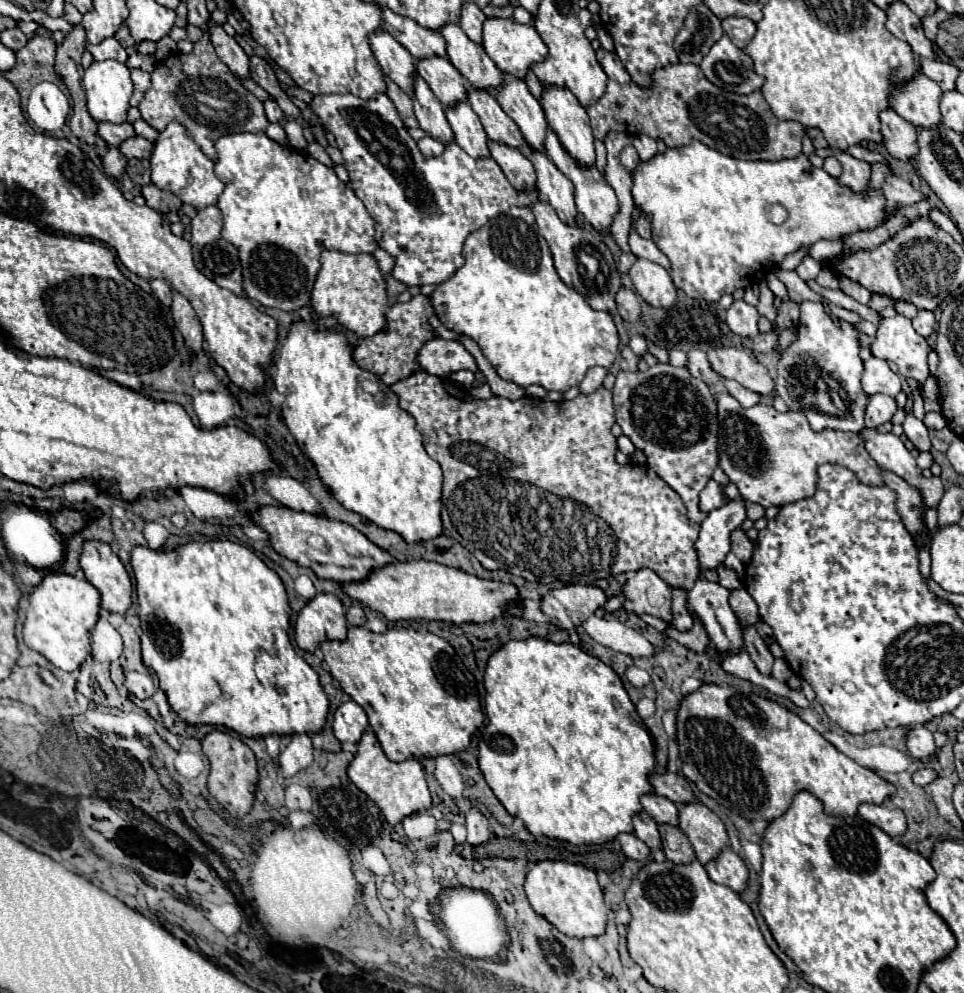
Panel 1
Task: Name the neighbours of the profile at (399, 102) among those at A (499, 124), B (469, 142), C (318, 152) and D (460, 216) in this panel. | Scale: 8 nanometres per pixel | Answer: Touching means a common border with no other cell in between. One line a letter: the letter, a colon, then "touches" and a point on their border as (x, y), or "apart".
A: apart
B: apart
C: apart
D: touches (397, 111)

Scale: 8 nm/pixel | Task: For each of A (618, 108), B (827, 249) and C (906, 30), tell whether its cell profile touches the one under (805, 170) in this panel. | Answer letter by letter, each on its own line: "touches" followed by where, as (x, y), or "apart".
A: touches (732, 156)
B: touches (825, 239)
C: apart

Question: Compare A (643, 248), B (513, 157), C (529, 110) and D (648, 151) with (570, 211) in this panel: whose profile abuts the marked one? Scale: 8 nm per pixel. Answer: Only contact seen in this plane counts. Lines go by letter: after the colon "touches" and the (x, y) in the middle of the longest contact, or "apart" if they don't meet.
A: apart
B: touches (533, 168)
C: touches (535, 149)
D: apart

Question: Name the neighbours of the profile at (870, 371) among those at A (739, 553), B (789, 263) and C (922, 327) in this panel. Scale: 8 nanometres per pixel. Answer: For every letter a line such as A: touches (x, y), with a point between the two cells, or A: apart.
A: apart
B: apart
C: apart

